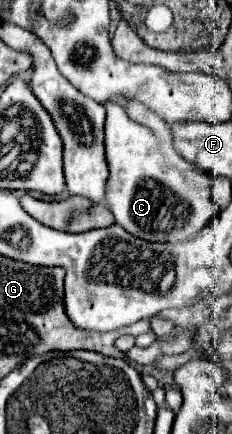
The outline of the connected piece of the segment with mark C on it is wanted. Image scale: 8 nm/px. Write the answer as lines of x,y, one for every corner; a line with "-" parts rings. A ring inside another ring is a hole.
114,102
106,104
104,148
110,172
106,180
106,202
116,222
130,234
152,242
188,240
208,224
212,214
216,214
214,200
184,180
188,172
203,171
177,154
173,140
160,142
152,138
148,128
132,122
126,110

